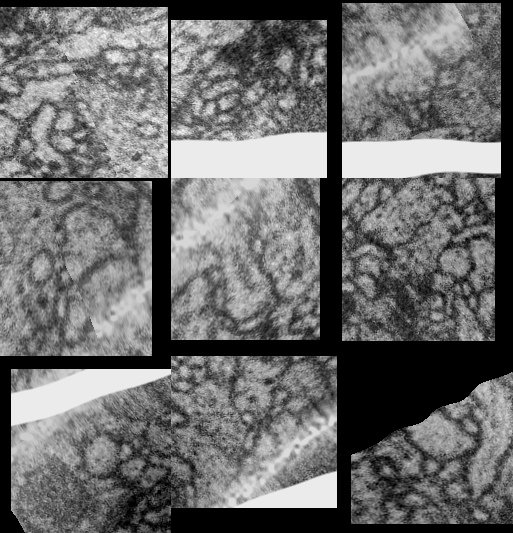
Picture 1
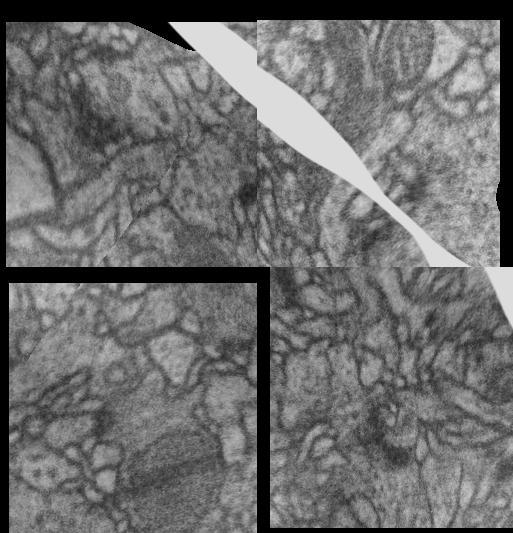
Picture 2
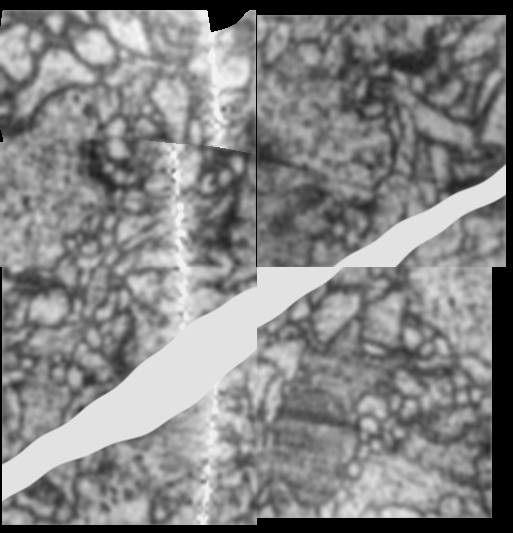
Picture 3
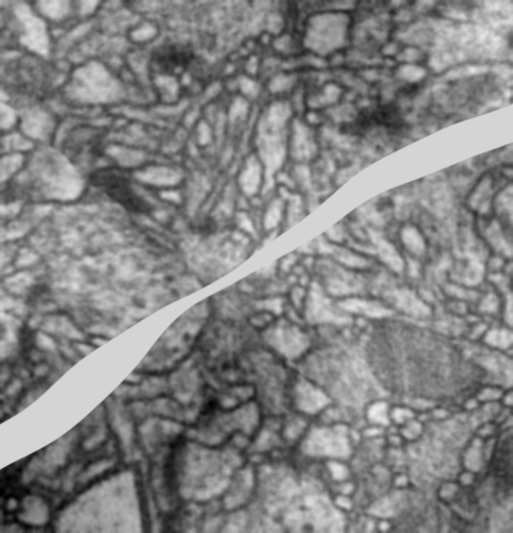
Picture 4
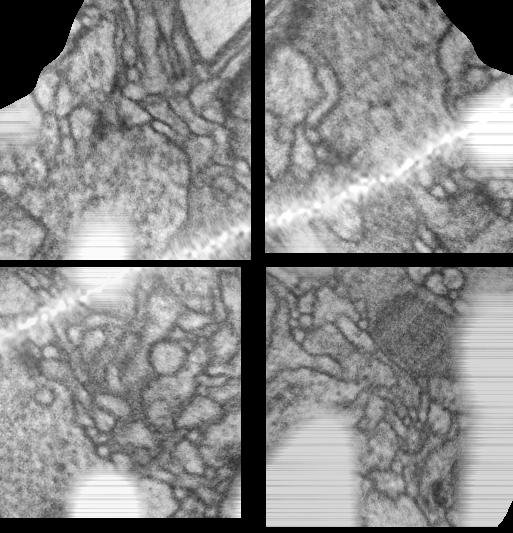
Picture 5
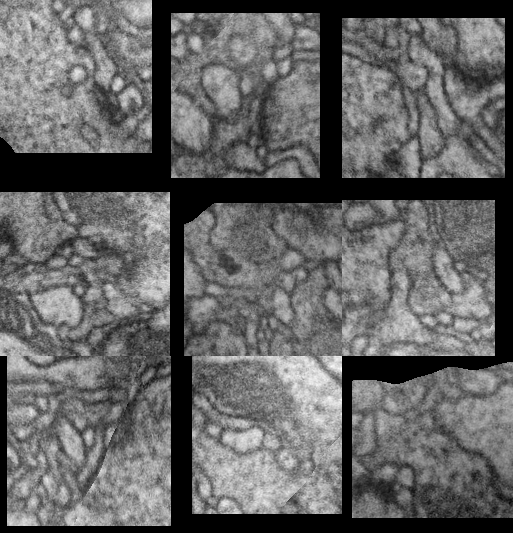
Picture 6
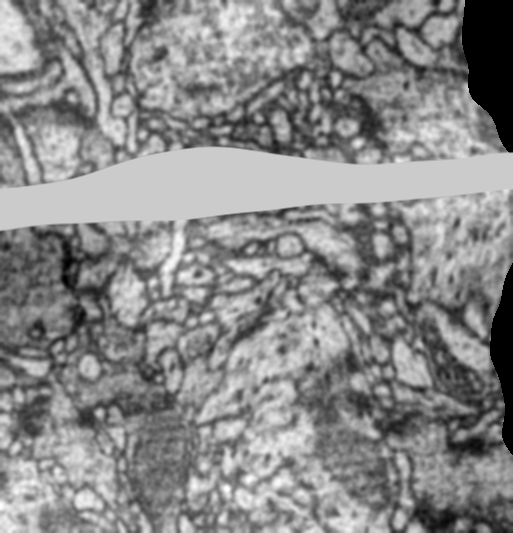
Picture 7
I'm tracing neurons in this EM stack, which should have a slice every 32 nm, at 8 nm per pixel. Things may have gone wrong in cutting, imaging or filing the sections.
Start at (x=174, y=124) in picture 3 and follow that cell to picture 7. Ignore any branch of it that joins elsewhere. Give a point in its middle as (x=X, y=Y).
(x=346, y=54)

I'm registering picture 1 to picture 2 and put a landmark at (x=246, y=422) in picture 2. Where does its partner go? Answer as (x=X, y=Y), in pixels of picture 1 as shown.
(x=368, y=185)

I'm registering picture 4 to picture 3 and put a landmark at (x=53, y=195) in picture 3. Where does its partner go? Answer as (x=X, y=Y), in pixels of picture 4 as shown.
(x=212, y=17)

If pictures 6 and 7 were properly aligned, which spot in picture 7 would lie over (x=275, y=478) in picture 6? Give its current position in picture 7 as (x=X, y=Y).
(x=69, y=461)

